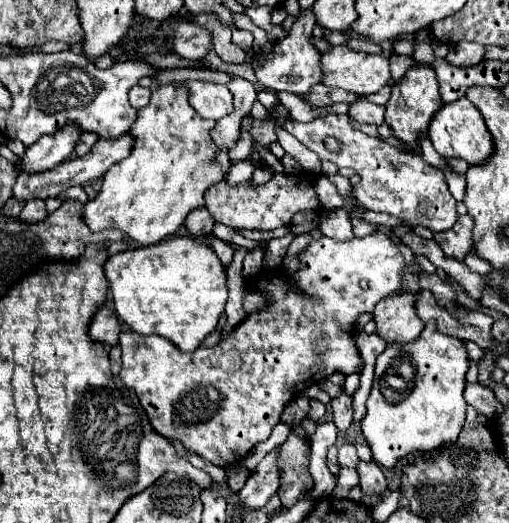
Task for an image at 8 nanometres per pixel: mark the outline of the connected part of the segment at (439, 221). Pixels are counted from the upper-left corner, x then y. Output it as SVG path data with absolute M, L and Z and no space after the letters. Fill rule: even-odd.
M325 114L307 124L289 120L285 124L285 130L295 136L303 146L313 150L321 160L331 160L339 168L353 168L361 178L361 182L353 186L353 194L365 210L385 212L409 222L411 226L425 226L431 232L449 230L457 222L455 198L447 190L445 176L437 168L429 166L421 158L421 154L407 154L401 148L385 144L379 136L373 138L355 130L349 124L347 114ZM329 136L341 142L341 150L337 154L329 152L325 146L325 138Z

